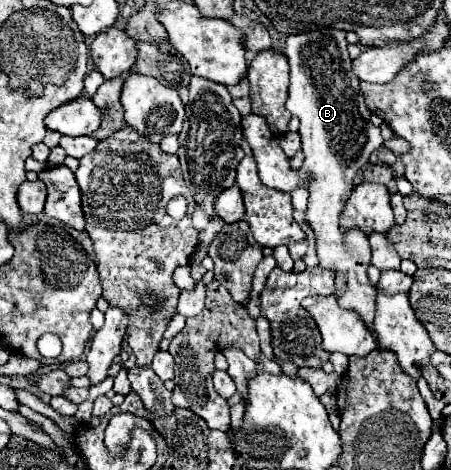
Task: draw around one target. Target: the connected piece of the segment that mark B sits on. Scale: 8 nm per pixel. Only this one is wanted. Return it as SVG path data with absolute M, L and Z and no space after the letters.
M323 28L323 30L315 30L315 32L307 32L307 34L289 36L287 46L285 46L285 56L289 60L289 74L291 74L289 98L287 98L285 108L301 120L299 134L301 134L305 160L303 160L303 166L299 168L299 178L305 180L309 186L309 206L305 212L305 222L309 222L311 230L315 232L319 266L335 272L337 290L333 294L337 296L339 306L345 310L357 312L359 318L365 322L365 326L371 332L375 332L373 318L375 318L377 290L367 278L367 268L369 268L369 260L371 260L369 240L365 238L365 234L361 234L361 230L353 230L353 234L349 234L349 238L341 238L339 218L341 218L341 210L353 190L353 178L367 166L369 156L377 148L381 148L383 138L381 138L379 128L373 126L369 120L371 112L365 106L365 98L363 98L361 86L359 86L361 80L351 70L351 58L347 54L347 40L345 40L343 30Z

